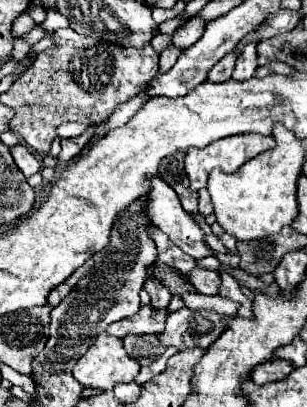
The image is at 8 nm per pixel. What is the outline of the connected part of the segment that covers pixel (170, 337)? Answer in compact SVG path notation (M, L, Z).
M181 308L167 316L165 330L157 334L157 338L165 348L209 348L209 344L213 344L213 340L221 334L221 328L225 328L221 324L221 314Z

